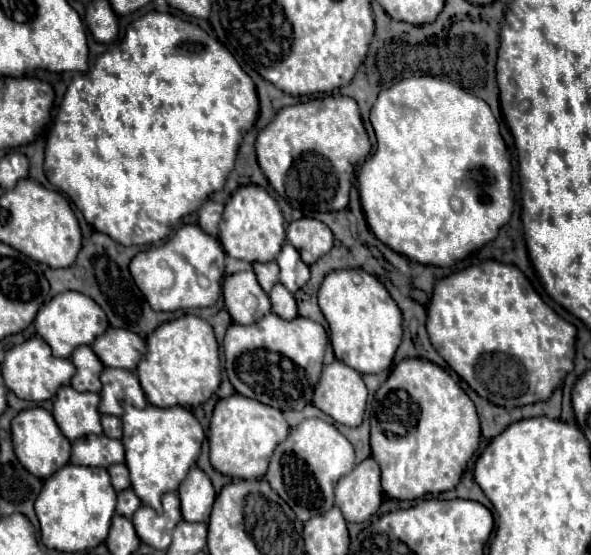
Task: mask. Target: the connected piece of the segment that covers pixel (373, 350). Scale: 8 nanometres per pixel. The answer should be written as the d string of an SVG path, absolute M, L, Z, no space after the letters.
M363 269L331 271L319 289L319 309L323 311L335 357L359 373L381 373L391 367L401 343L403 317L383 283Z

